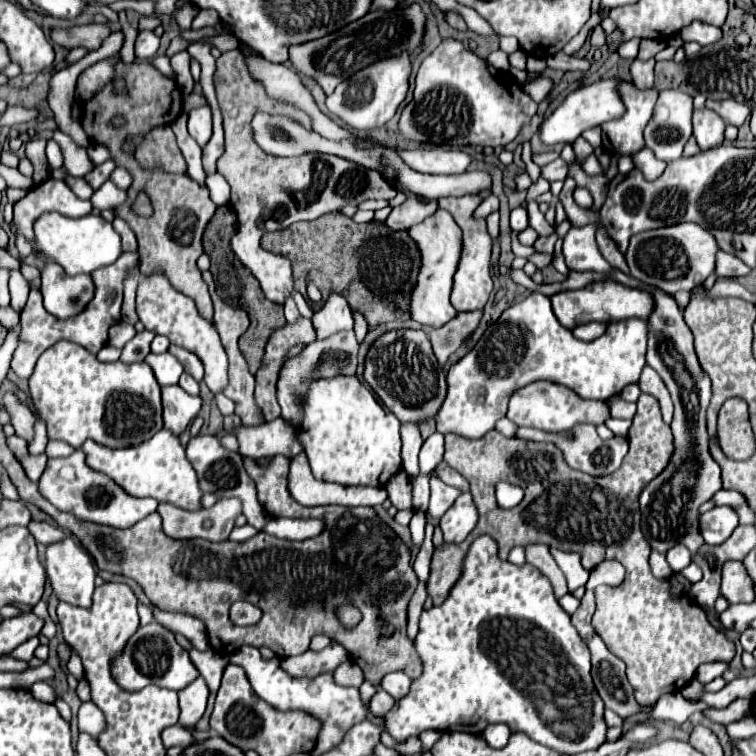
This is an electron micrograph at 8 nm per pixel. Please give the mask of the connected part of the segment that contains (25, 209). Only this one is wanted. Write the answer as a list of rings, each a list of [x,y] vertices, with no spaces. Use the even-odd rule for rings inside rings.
[[[48,177],[48,179],[42,181],[40,185],[34,185],[34,187],[26,193],[26,197],[22,197],[22,199],[14,205],[14,219],[12,219],[12,223],[10,223],[12,235],[14,235],[14,237],[18,237],[18,235],[26,237],[26,239],[30,241],[30,245],[32,245],[34,255],[36,255],[40,261],[44,261],[44,263],[48,263],[50,257],[44,257],[44,253],[38,253],[38,245],[34,245],[34,221],[36,221],[42,213],[50,213],[50,211],[58,211],[58,213],[62,213],[62,215],[66,215],[66,217],[84,217],[84,215],[90,215],[90,213],[92,213],[92,203],[80,199],[80,197],[66,185],[66,181]]]

